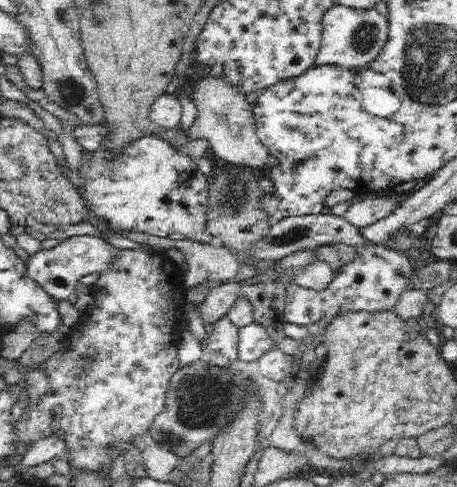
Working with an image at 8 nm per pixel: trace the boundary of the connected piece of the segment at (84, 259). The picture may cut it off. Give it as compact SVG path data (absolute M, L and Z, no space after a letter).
M92 235L71 236L54 248L41 249L26 259L28 277L39 283L44 291L57 301L64 301L76 292L87 274L105 271L118 249L112 248L103 238Z

